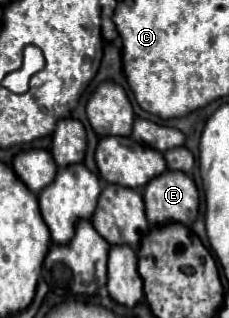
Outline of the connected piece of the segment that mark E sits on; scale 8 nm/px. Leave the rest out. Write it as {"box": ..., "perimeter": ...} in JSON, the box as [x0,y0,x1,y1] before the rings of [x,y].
{"box":[144,171,200,225],"perimeter":[[[166,171],[144,187],[146,217],[152,225],[190,225],[198,217],[200,195],[186,173]]]}

